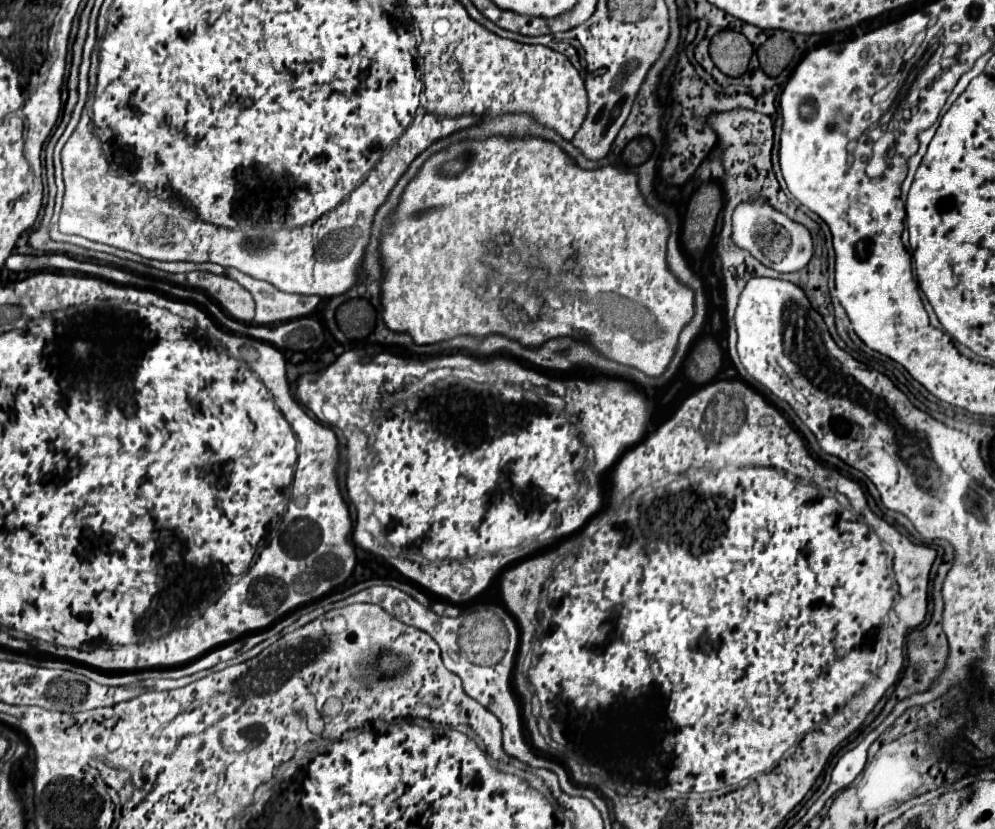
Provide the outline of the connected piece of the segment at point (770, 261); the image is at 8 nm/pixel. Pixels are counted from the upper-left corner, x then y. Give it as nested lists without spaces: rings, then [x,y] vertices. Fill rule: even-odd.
[[[752,196],[734,208],[732,240],[742,250],[748,250],[764,266],[778,272],[802,270],[812,258],[812,236],[808,228],[800,222],[792,222],[786,214],[780,214],[780,210],[772,210],[768,200],[762,196]]]

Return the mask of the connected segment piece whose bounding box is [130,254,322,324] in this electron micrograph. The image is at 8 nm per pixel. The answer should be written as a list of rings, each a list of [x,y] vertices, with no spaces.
[[[132,254],[130,260],[136,260],[136,262],[142,262],[142,264],[148,264],[152,268],[158,268],[168,273],[188,273],[192,270],[206,270],[206,272],[212,272],[212,274],[224,274],[224,276],[230,276],[232,280],[236,280],[240,286],[244,286],[246,290],[252,292],[254,300],[256,300],[256,316],[254,316],[254,322],[256,324],[276,324],[276,322],[288,322],[288,320],[296,320],[296,318],[302,318],[302,316],[308,316],[312,312],[316,312],[318,304],[322,302],[322,298],[316,298],[316,296],[304,296],[304,294],[288,294],[288,292],[282,292],[282,290],[276,290],[276,286],[272,286],[270,282],[264,282],[264,280],[256,280],[248,274],[242,274],[234,268],[224,268],[220,264],[214,264],[214,262],[204,262],[204,264],[194,264],[194,262],[179,261],[179,262],[164,262],[160,260],[148,260],[148,258],[140,258],[138,254]]]

